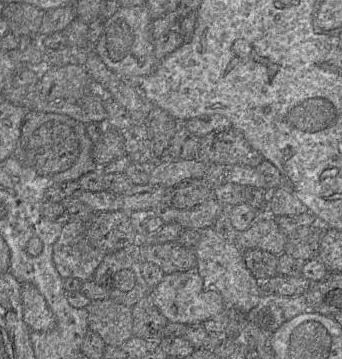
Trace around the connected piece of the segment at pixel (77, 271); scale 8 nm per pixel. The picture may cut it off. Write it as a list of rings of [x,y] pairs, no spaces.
[[[69,221],[53,245],[53,263],[63,279],[91,280],[105,253],[93,247],[86,236],[86,224]]]

